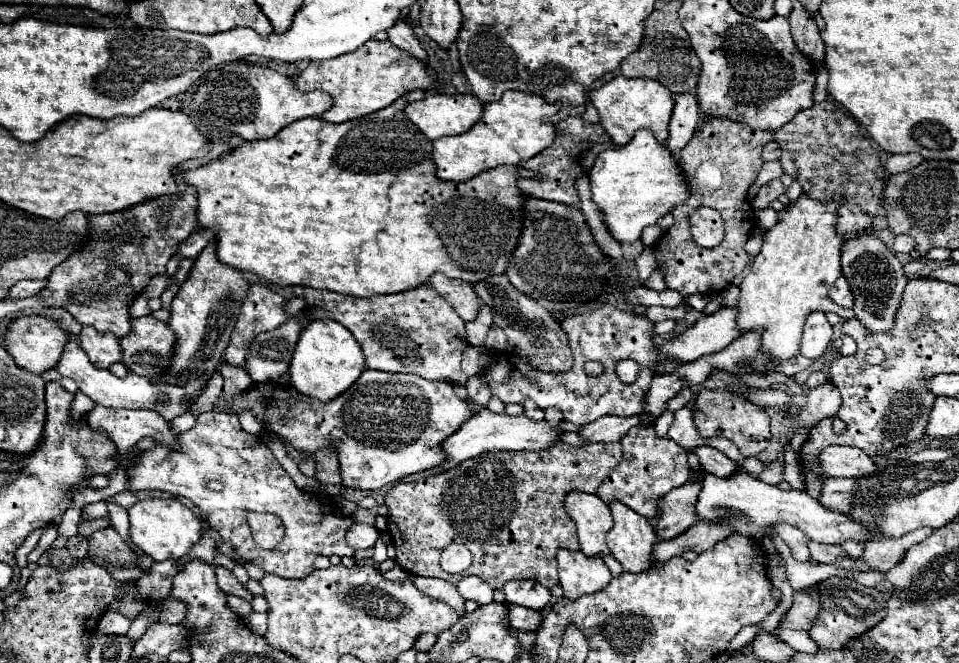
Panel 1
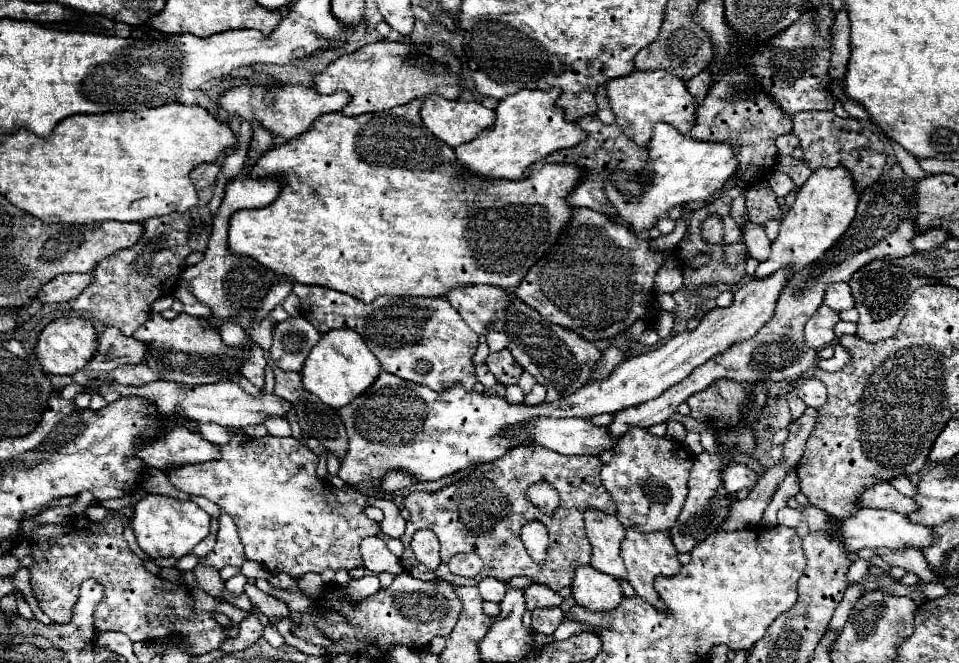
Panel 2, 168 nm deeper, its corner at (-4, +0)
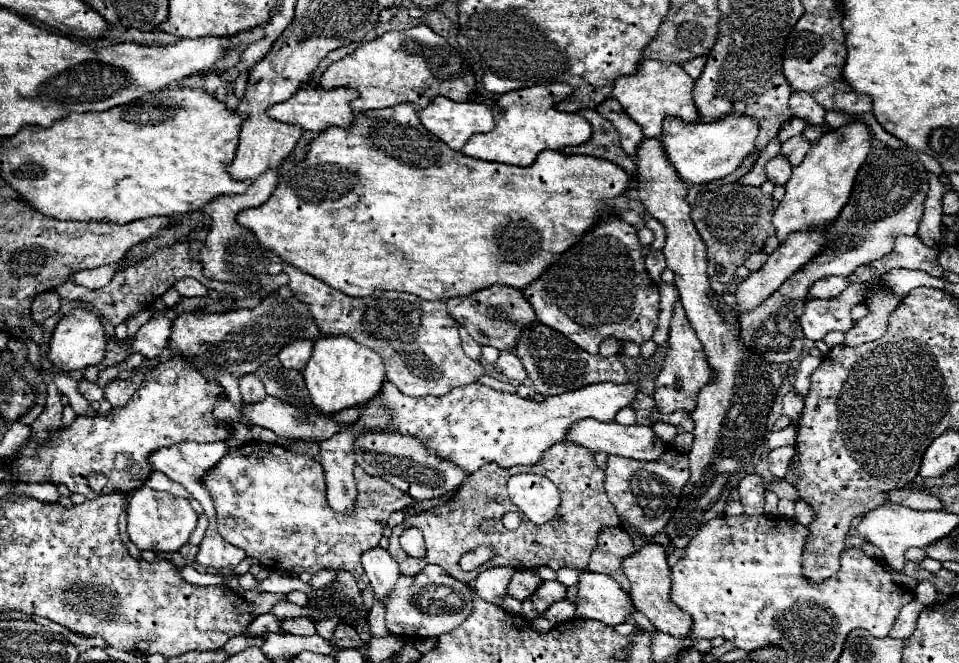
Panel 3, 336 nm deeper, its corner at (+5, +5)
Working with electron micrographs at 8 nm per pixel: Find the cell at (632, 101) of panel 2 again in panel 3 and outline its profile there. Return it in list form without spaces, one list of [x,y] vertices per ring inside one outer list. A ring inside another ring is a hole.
[[[640,61],[634,75],[622,75],[614,81],[612,97],[622,105],[626,115],[642,127],[646,139],[660,135],[660,121],[668,115],[680,117],[686,123],[698,121],[698,109],[692,101],[694,79],[684,73],[684,69],[676,63],[664,61]]]

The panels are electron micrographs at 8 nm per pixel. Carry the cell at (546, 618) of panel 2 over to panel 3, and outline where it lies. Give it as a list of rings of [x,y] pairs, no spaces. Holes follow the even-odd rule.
[[[558,601],[558,603],[550,605],[542,617],[544,617],[544,619],[548,619],[548,621],[556,627],[556,625],[560,625],[560,623],[564,623],[564,621],[572,619],[572,617],[574,617],[574,609],[576,609],[576,605],[574,605],[574,603]]]

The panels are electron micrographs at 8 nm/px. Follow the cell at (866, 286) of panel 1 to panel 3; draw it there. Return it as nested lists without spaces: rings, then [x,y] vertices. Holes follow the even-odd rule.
[[[876,277],[870,279],[864,285],[864,293],[866,293],[866,307],[868,307],[868,315],[862,317],[860,321],[856,321],[852,325],[852,329],[846,333],[846,345],[860,345],[860,343],[868,343],[874,339],[880,339],[886,331],[888,325],[888,317],[890,313],[898,307],[900,299],[896,295],[892,295],[892,291]]]

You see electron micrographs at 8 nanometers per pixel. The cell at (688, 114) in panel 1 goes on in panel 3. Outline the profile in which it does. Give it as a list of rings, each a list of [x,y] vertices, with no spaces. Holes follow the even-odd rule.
[[[698,57],[698,59],[686,61],[686,63],[682,65],[682,69],[684,69],[692,79],[698,79],[700,73],[702,73],[702,69],[704,69],[704,63],[706,63],[706,59],[704,59],[704,57]]]

